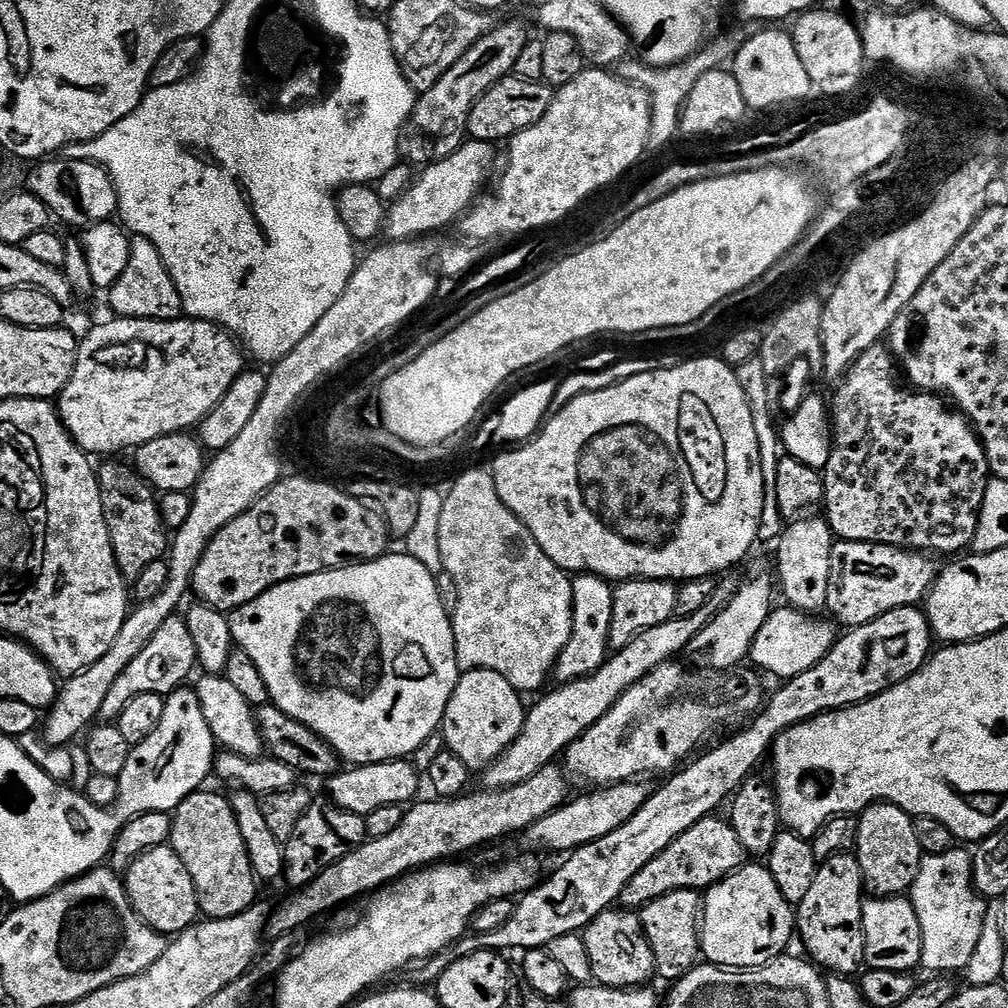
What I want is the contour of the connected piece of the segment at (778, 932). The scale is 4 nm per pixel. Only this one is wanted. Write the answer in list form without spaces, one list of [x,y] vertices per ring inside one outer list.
[[[748,862],[743,866],[736,869],[731,876],[727,876],[720,883],[712,885],[707,889],[706,895],[702,900],[702,923],[700,925],[700,947],[702,949],[702,956],[707,963],[715,964],[721,968],[729,970],[747,970],[750,968],[762,968],[764,965],[777,960],[779,956],[785,955],[787,946],[791,940],[794,940],[794,908],[793,905],[786,902],[786,898],[782,898],[782,894],[778,890],[778,886],[774,886],[774,878],[768,873],[767,867],[761,866],[760,868],[756,862]]]

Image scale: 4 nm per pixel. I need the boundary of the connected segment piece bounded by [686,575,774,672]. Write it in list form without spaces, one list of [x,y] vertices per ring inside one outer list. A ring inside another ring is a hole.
[[[756,576],[753,580],[746,581],[741,588],[737,587],[724,609],[690,641],[686,657],[688,656],[687,663],[693,669],[727,672],[739,669],[743,665],[740,663],[749,659],[754,638],[758,638],[758,630],[762,630],[766,618],[774,610],[774,580],[769,576]]]

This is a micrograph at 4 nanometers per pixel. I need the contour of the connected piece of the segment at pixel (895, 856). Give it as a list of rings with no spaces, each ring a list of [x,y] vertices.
[[[877,802],[858,816],[858,838],[854,855],[860,867],[860,878],[872,896],[899,896],[907,893],[916,881],[922,853],[918,846],[916,821],[898,806]]]

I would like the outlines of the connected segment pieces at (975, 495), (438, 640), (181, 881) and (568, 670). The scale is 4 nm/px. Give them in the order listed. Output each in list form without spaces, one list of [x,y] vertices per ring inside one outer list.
[[[877,346],[863,352],[839,381],[836,401],[830,404],[834,443],[828,464],[822,469],[822,508],[828,511],[827,522],[840,540],[895,544],[928,554],[963,553],[978,530],[980,507],[990,479],[984,445],[963,412],[931,392],[899,388],[892,368],[891,351]]]
[[[385,554],[376,560],[365,560],[349,564],[346,568],[332,568],[329,572],[315,572],[302,578],[294,578],[266,590],[249,604],[242,605],[231,613],[232,639],[250,658],[254,658],[254,666],[258,666],[258,674],[268,687],[271,703],[286,713],[290,718],[302,722],[310,730],[314,730],[333,750],[341,761],[352,766],[377,764],[387,760],[402,760],[411,757],[414,752],[431,735],[438,732],[444,723],[446,706],[460,680],[462,669],[456,661],[456,643],[452,618],[442,606],[442,598],[438,598],[436,576],[431,574],[422,562],[410,555],[392,556]]]
[[[163,844],[142,854],[129,864],[126,873],[126,887],[132,909],[155,932],[179,934],[197,923],[198,905],[190,870],[186,870],[182,858],[178,858],[178,854],[168,844]]]
[[[580,574],[572,580],[572,637],[554,665],[557,681],[567,682],[594,674],[610,655],[610,614],[614,610],[613,585],[600,576]]]

